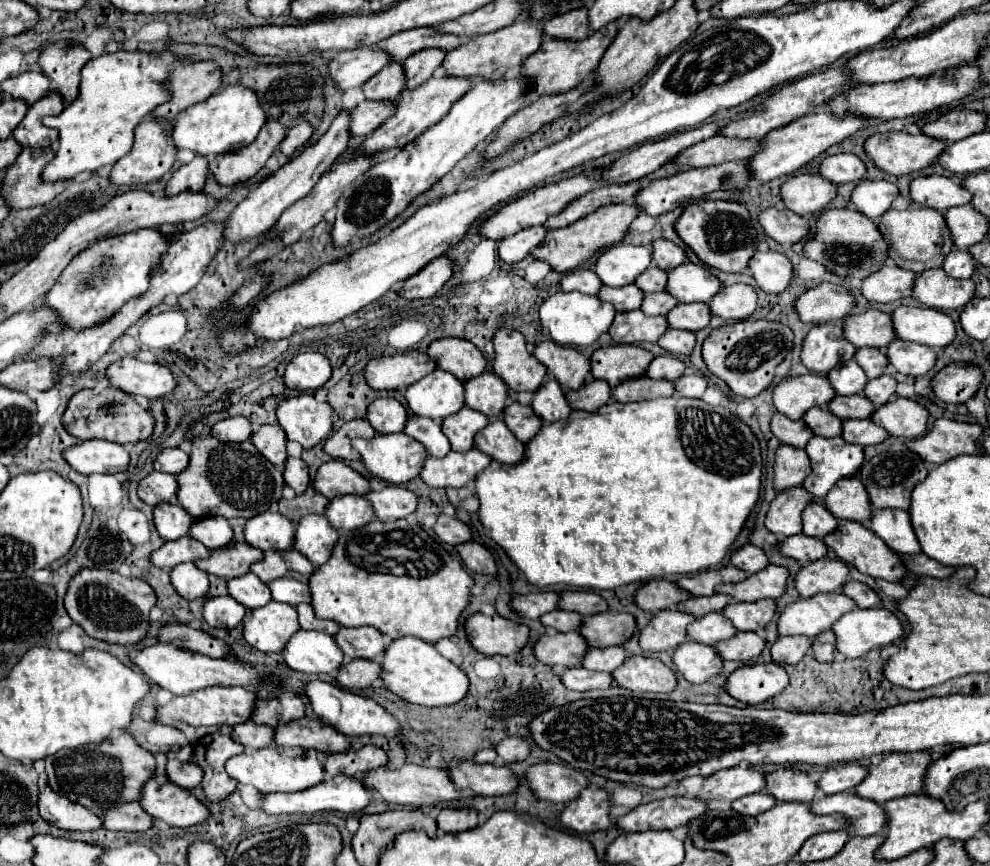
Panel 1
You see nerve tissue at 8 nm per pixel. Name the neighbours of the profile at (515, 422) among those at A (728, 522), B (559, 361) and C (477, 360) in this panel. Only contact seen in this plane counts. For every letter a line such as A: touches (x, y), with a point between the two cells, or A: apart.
A: touches (535, 434)
B: apart
C: apart

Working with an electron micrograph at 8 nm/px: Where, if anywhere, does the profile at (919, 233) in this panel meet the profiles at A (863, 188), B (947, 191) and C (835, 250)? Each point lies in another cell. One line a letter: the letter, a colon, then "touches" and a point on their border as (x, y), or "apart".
A: touches (883, 213)
B: touches (933, 209)
C: touches (883, 239)

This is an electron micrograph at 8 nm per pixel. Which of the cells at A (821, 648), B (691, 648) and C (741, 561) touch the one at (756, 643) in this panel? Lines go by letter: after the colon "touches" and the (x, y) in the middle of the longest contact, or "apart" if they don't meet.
A: apart
B: touches (717, 653)
C: apart

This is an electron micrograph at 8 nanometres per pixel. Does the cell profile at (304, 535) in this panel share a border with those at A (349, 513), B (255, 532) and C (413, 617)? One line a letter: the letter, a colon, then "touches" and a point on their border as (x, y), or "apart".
A: touches (330, 523)
B: touches (293, 536)
C: touches (331, 551)

